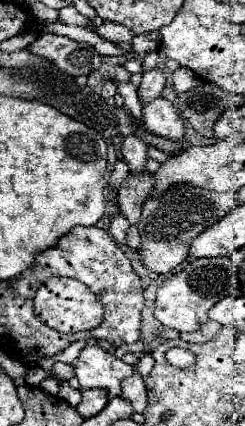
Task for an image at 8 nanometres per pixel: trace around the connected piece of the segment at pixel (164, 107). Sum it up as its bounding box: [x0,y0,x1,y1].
[142,98,184,142]

